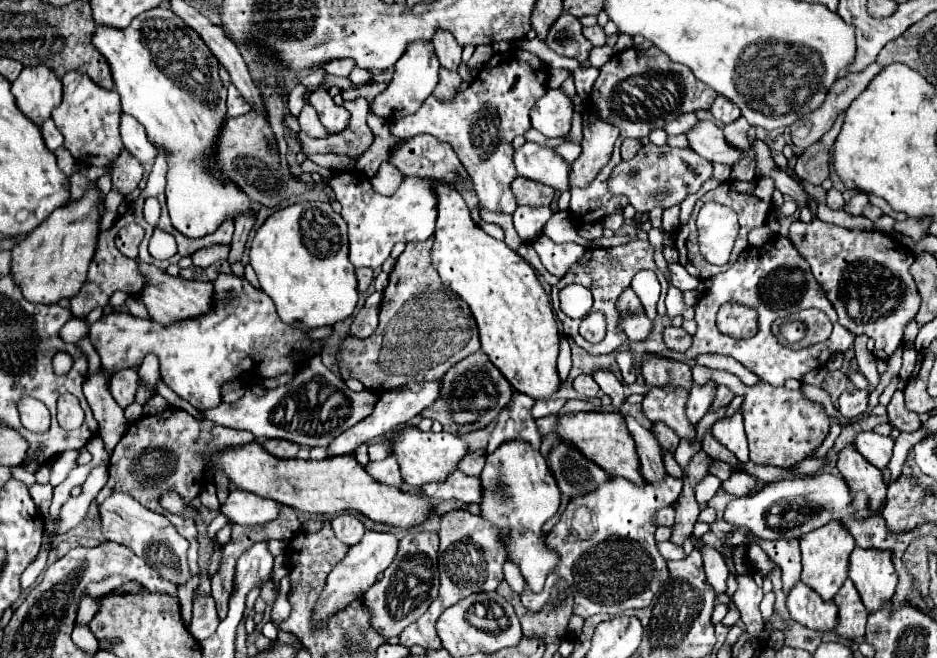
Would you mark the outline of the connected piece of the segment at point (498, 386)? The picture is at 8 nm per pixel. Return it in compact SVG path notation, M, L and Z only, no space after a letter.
M477 351L465 357L461 363L453 365L441 377L441 399L425 407L425 411L421 411L421 417L439 421L443 425L443 431L447 433L465 435L465 433L487 427L509 403L509 399L511 399L509 381L501 375L501 371L497 371L497 367L487 359L483 351Z

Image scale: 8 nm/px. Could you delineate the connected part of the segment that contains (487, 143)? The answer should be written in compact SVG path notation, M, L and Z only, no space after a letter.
M511 49L507 53L495 53L465 91L457 93L451 101L439 101L431 95L417 113L395 121L391 133L401 139L429 133L449 143L465 165L481 207L513 213L517 203L511 193L511 181L515 179L511 143L517 135L525 135L531 129L529 111L545 95L547 77L547 65L529 51Z

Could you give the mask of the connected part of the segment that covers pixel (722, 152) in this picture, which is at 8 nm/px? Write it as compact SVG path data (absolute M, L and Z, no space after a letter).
M699 121L697 127L687 131L685 135L689 147L711 163L735 165L745 155L735 147L729 147L729 143L723 139L723 131L713 121Z

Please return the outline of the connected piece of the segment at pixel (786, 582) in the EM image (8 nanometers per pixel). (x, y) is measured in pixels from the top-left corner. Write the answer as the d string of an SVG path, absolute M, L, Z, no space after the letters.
M777 539L777 541L751 541L761 545L761 549L771 557L775 565L783 571L783 593L789 595L789 591L795 587L801 575L801 553L799 553L799 541L797 539Z

